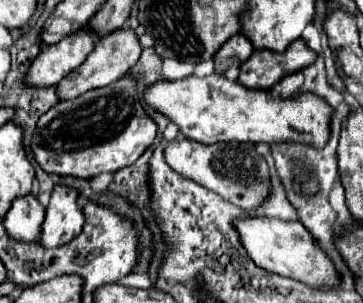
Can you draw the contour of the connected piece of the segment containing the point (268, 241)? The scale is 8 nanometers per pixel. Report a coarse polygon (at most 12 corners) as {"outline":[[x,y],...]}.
{"outline":[[235,219],[257,267],[309,287],[339,275],[303,223]]}

